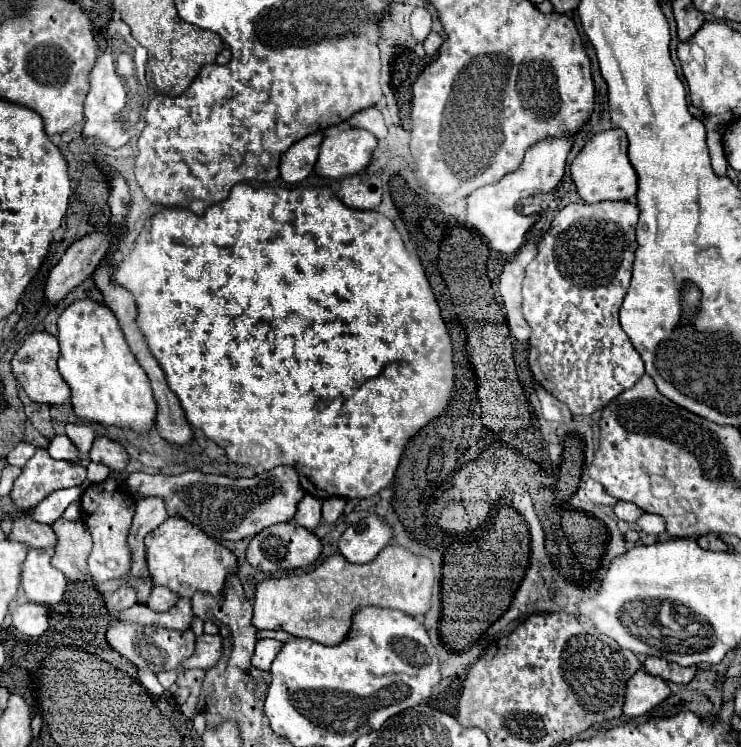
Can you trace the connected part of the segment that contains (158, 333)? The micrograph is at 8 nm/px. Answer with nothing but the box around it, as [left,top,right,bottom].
[110,183,454,501]

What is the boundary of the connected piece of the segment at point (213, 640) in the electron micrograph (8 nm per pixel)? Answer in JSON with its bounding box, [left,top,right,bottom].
[182,635,224,669]

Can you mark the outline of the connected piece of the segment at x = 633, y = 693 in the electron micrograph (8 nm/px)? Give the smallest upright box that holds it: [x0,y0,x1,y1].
[624,669,672,717]

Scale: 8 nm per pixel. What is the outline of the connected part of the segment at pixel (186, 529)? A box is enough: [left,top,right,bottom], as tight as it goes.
[144,517,238,601]

